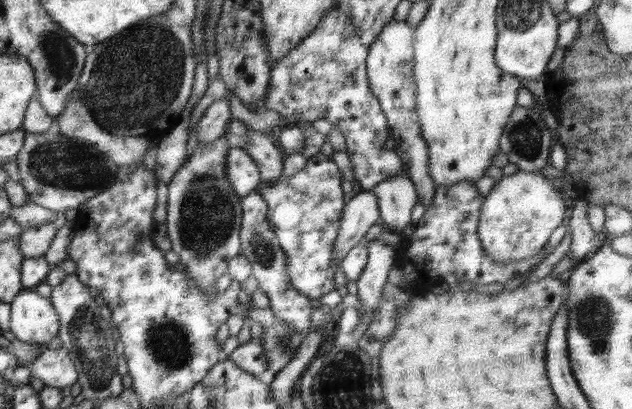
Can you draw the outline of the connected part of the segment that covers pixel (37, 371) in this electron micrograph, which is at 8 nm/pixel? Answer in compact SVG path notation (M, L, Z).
M47 349L29 365L30 376L41 379L47 386L62 389L72 386L79 373L67 349Z

